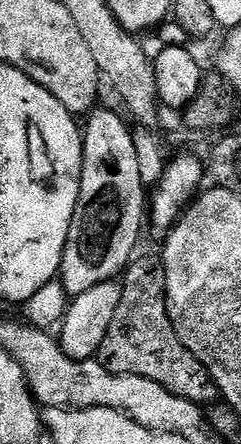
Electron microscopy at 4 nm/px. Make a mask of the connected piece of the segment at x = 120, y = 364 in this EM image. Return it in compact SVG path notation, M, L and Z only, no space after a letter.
M136 256L121 277L123 290L117 315L97 354L100 365L117 375L137 375L161 383L173 395L188 398L197 406L207 407L220 400L219 388L203 364L177 339L167 310L167 280L162 264L151 257Z

